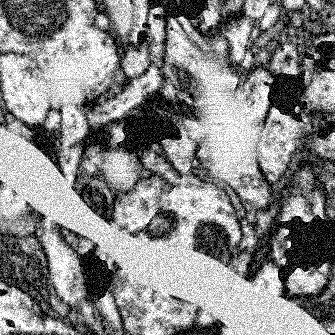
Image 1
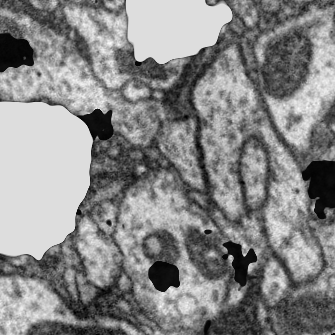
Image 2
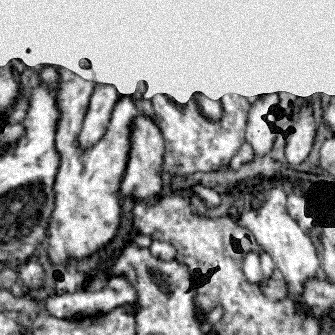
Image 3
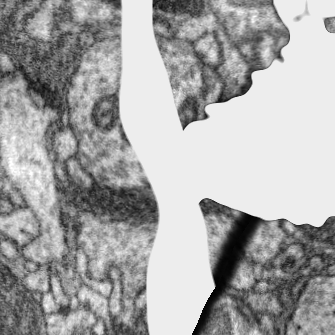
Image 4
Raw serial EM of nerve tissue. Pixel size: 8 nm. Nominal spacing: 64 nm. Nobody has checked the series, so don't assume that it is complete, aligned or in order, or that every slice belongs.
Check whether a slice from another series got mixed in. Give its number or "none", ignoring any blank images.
none

